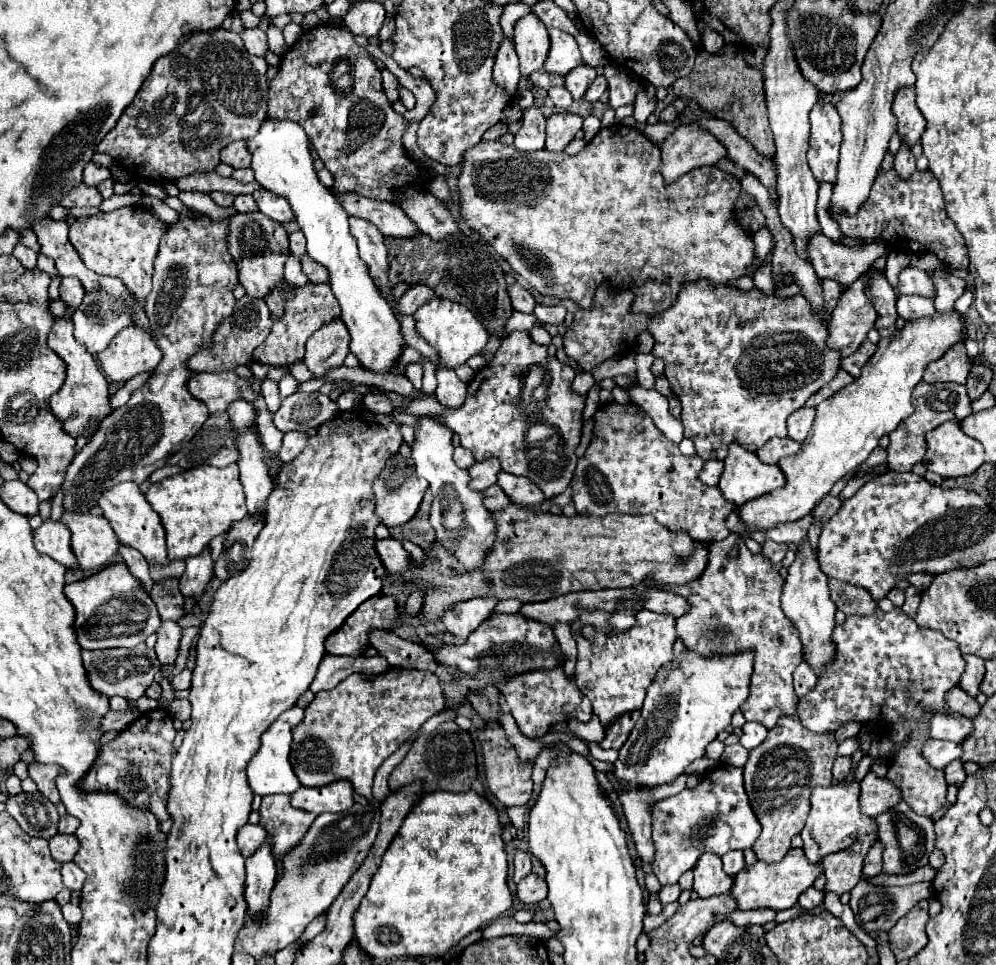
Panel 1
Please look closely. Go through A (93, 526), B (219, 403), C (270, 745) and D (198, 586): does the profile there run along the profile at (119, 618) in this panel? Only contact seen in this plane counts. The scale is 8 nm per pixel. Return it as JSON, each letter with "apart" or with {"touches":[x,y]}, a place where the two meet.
{"A":{"touches":[104,566]},"B":"apart","C":"apart","D":"apart"}

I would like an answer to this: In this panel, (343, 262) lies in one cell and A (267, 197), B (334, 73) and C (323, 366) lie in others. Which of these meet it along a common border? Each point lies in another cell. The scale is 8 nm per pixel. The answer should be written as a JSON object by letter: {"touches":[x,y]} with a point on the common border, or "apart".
{"A":{"touches":[282,198]},"B":{"touches":[296,122]},"C":{"touches":[348,332]}}

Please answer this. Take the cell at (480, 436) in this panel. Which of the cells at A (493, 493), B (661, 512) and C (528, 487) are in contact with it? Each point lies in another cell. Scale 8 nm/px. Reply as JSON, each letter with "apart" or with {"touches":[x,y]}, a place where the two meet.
{"A":"apart","B":{"touches":[573,472]},"C":{"touches":[527,479]}}

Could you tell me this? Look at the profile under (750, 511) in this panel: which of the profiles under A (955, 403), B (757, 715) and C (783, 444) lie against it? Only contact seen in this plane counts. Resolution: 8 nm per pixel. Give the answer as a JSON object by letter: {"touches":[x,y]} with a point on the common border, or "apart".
{"A":{"touches":[910,413]},"B":{"touches":[738,539]},"C":{"touches":[791,454]}}

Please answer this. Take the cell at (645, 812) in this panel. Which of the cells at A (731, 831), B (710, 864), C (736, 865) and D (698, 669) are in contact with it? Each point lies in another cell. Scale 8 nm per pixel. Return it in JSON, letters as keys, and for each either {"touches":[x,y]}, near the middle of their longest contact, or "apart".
{"A":{"touches":[651,821]},"B":"apart","C":"apart","D":{"touches":[643,787]}}

